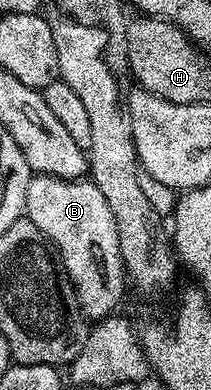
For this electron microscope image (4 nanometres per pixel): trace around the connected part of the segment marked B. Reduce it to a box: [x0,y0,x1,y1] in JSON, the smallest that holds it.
[25,174,128,320]

